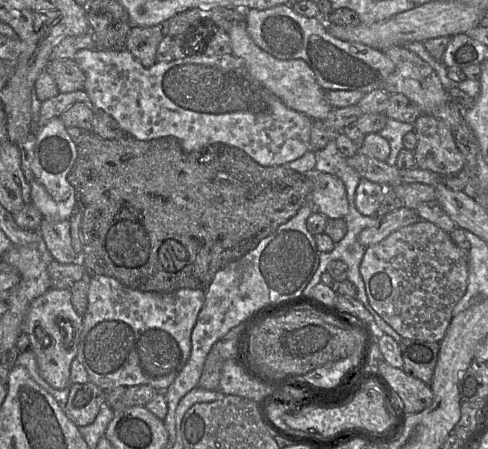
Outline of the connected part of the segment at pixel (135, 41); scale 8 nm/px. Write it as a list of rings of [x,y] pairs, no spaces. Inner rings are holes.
[[[162,25],[132,27],[127,37],[126,49],[145,68],[150,68],[157,62],[157,48],[164,36],[165,33]]]

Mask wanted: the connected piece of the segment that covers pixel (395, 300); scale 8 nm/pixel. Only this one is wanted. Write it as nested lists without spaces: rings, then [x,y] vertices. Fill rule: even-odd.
[[[419,220],[366,247],[360,274],[370,305],[399,335],[440,343],[452,320],[453,308],[467,289],[467,251],[460,249],[448,232]]]

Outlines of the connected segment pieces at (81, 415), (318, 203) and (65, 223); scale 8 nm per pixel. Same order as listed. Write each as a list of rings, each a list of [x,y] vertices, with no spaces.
[[[92,382],[72,384],[65,414],[77,427],[87,426],[93,423],[104,403],[105,391]]]
[[[328,173],[308,174],[311,174],[310,202],[314,205],[314,211],[320,212],[328,219],[345,218],[349,203],[343,181]]]
[[[43,218],[38,232],[55,261],[71,264],[80,260],[72,246],[69,220]]]

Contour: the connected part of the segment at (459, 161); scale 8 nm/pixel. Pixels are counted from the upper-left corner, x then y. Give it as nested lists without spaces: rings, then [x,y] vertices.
[[[422,113],[414,124],[416,167],[445,176],[464,168],[464,157],[451,129],[432,114]]]

